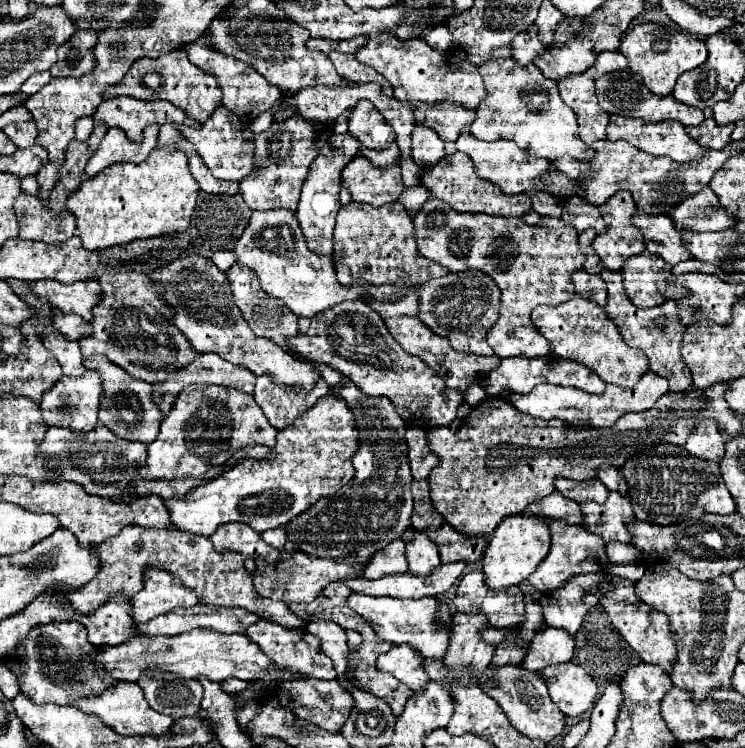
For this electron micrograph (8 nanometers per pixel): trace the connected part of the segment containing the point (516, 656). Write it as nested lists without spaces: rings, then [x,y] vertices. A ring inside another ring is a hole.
[[[504,641],[504,645],[500,645],[500,649],[496,649],[492,665],[500,667],[500,665],[516,665],[524,659],[524,649],[520,651],[520,645],[512,645],[512,641]]]

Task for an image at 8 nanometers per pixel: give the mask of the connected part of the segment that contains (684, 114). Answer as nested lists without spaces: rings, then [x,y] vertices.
[[[622,69],[616,73],[604,73],[596,79],[596,97],[600,101],[600,107],[610,115],[622,115],[622,117],[636,117],[644,121],[680,121],[682,125],[700,125],[704,121],[704,113],[696,107],[688,107],[684,103],[678,103],[672,95],[660,97],[654,95],[642,81],[638,73],[632,73],[632,69]]]

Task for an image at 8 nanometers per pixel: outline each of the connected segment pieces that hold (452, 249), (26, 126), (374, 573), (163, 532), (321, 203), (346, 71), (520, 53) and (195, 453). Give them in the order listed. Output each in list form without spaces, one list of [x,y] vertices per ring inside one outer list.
[[[428,199],[424,203],[424,209],[412,217],[414,229],[416,229],[416,245],[418,253],[430,261],[436,261],[444,265],[450,271],[466,271],[466,269],[478,269],[486,275],[490,275],[496,285],[502,291],[502,303],[500,303],[500,317],[494,327],[488,331],[488,345],[494,349],[498,357],[544,357],[550,351],[548,341],[538,333],[538,329],[532,325],[530,313],[538,305],[556,307],[564,301],[570,301],[574,297],[574,285],[572,285],[572,273],[580,271],[584,265],[584,255],[578,249],[578,233],[572,229],[572,225],[564,223],[562,219],[554,217],[542,217],[538,225],[526,225],[522,219],[510,219],[510,217],[492,217],[484,213],[456,213],[438,199]]]
[[[18,123],[18,125],[6,125],[4,133],[14,141],[16,147],[20,149],[28,149],[34,145],[36,139],[36,123]]]
[[[392,541],[384,551],[376,553],[368,567],[364,569],[364,577],[368,579],[380,579],[384,575],[396,575],[406,573],[408,561],[404,557],[404,541]]]
[[[128,525],[120,531],[118,537],[112,537],[96,547],[96,555],[100,555],[100,573],[88,585],[68,591],[68,589],[48,589],[46,595],[52,595],[58,601],[68,601],[76,613],[94,613],[100,605],[110,601],[112,597],[126,597],[130,599],[134,593],[138,593],[142,585],[142,575],[148,565],[164,569],[168,573],[174,573],[184,581],[184,585],[190,585],[190,589],[198,595],[198,601],[210,603],[210,605],[224,605],[224,607],[242,607],[250,613],[256,613],[258,617],[272,619],[274,623],[286,627],[286,629],[302,629],[306,627],[300,617],[296,617],[288,605],[280,601],[268,601],[254,591],[252,577],[244,569],[244,559],[240,553],[218,553],[208,537],[198,537],[184,531],[168,531],[168,529],[146,529]]]
[[[350,133],[330,135],[310,167],[310,175],[302,185],[296,217],[300,221],[300,229],[306,237],[306,243],[314,253],[328,257],[332,255],[332,231],[334,231],[336,213],[340,209],[340,173],[344,165],[348,165],[356,155],[364,155],[364,151],[366,147],[362,147],[360,141],[356,141]]]
[[[332,51],[330,61],[336,67],[336,73],[340,73],[340,77],[344,77],[350,83],[380,83],[386,95],[392,95],[392,89],[388,85],[388,81],[384,77],[380,77],[380,73],[376,73],[376,69],[362,65],[360,61],[356,61],[354,55],[348,53],[338,53]]]
[[[532,25],[530,31],[526,33],[518,33],[516,39],[512,41],[512,57],[520,63],[520,65],[528,65],[534,61],[536,55],[544,53],[548,47],[544,47],[544,43],[540,43],[538,39],[538,29]]]
[[[216,385],[188,387],[162,421],[156,441],[148,445],[148,457],[138,477],[144,477],[144,481],[172,481],[180,477],[216,479],[238,449],[248,445],[274,447],[276,433],[252,395]]]

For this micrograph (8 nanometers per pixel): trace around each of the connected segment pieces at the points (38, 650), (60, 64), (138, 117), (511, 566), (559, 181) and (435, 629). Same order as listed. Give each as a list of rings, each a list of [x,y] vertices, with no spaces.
[[[50,621],[48,625],[36,625],[36,629],[32,629],[19,645],[20,671],[14,671],[14,675],[18,677],[20,693],[38,705],[72,705],[80,697],[92,697],[116,683],[114,679],[104,677],[90,661],[80,661],[82,653],[92,653],[96,647],[88,643],[87,630],[77,621]]]
[[[94,31],[74,33],[72,39],[58,49],[58,61],[52,65],[52,77],[82,77],[94,69],[92,49],[96,45]]]
[[[116,97],[100,103],[94,121],[106,123],[108,127],[120,127],[132,141],[140,141],[148,125],[198,125],[196,121],[190,121],[180,107],[174,107],[168,101],[140,101],[132,97]]]
[[[528,513],[506,517],[488,539],[488,547],[482,557],[484,583],[492,589],[506,589],[512,585],[520,585],[540,565],[540,561],[544,561],[548,549],[550,549],[550,531],[542,517]]]
[[[462,133],[458,137],[458,151],[466,153],[472,159],[474,169],[478,171],[478,177],[480,179],[492,181],[494,185],[500,187],[502,193],[508,193],[508,195],[524,193],[526,189],[538,187],[538,189],[548,189],[554,197],[572,197],[576,193],[576,189],[578,189],[578,185],[574,181],[570,181],[560,171],[550,173],[550,181],[540,179],[548,171],[548,161],[544,161],[542,157],[528,157],[528,153],[524,153],[522,149],[516,149],[516,143],[514,141],[492,141],[492,143],[484,143],[484,141],[472,137],[470,133]]]
[[[350,593],[348,597],[348,607],[358,613],[360,617],[364,617],[372,629],[386,641],[390,641],[392,645],[412,645],[416,651],[420,651],[424,657],[428,659],[440,659],[446,655],[448,649],[448,641],[450,641],[450,633],[448,629],[434,625],[436,623],[436,615],[434,611],[438,609],[438,599],[436,597],[424,597],[424,599],[396,599],[396,597],[372,597],[372,595],[362,595],[362,593]]]

